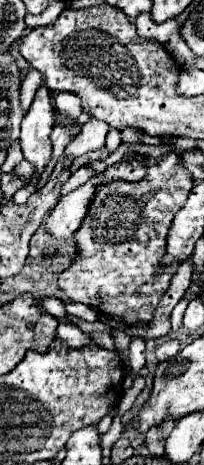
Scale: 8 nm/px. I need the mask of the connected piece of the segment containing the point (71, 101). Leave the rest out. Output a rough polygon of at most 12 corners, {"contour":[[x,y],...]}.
{"contour":[[58,93],[54,105],[64,115],[76,119],[82,113],[74,93]]}

